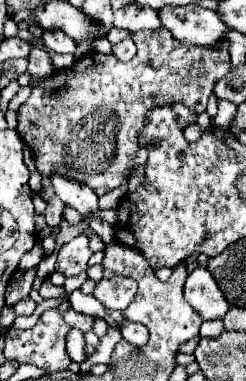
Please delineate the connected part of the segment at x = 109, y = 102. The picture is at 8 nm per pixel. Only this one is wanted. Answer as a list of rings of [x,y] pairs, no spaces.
[[[165,27],[157,29],[157,31],[137,31],[135,33],[135,45],[137,45],[137,55],[129,61],[129,63],[123,63],[119,61],[115,55],[103,55],[103,53],[97,53],[97,51],[91,51],[87,55],[83,55],[73,67],[69,69],[61,69],[61,71],[55,71],[53,75],[45,77],[45,79],[31,79],[31,97],[19,107],[17,115],[19,115],[19,133],[23,137],[23,141],[27,141],[27,145],[31,147],[33,155],[35,155],[35,165],[37,165],[37,171],[41,175],[63,175],[63,177],[75,177],[75,179],[83,179],[87,183],[93,183],[93,187],[97,187],[99,183],[99,177],[101,177],[101,191],[105,193],[105,189],[115,189],[115,187],[121,187],[127,183],[127,179],[131,177],[131,159],[133,155],[139,151],[139,145],[137,145],[137,131],[141,131],[141,123],[145,123],[145,115],[149,113],[149,107],[159,107],[159,105],[169,105],[169,103],[185,103],[185,107],[189,107],[189,111],[193,113],[201,113],[205,111],[207,107],[207,99],[209,95],[213,93],[213,87],[215,83],[225,77],[230,71],[230,55],[229,55],[229,39],[225,37],[225,43],[221,43],[221,47],[217,47],[219,51],[205,51],[203,47],[185,47],[183,43],[177,43],[177,39],[173,39],[169,35],[169,31],[165,31]]]

